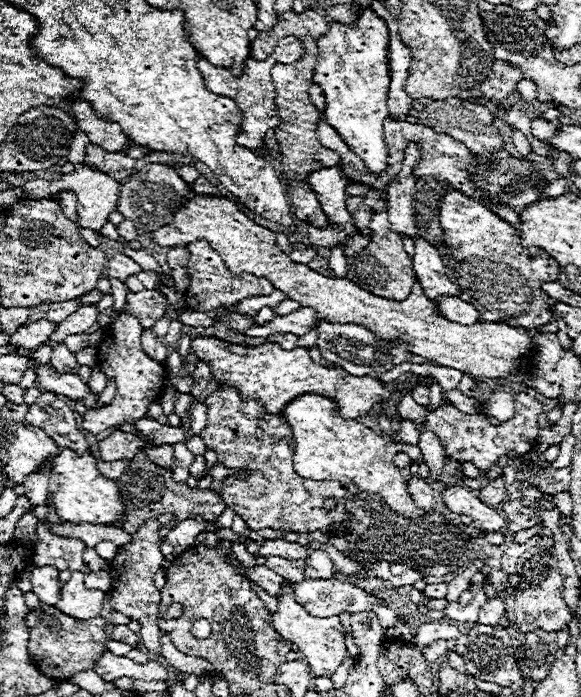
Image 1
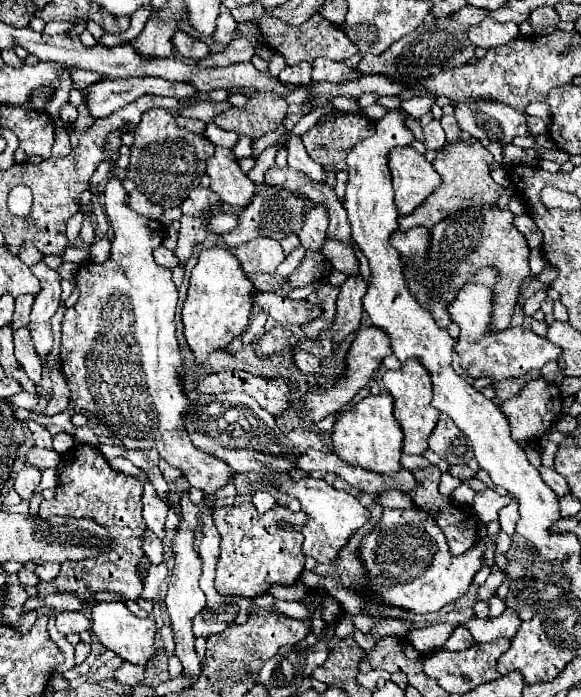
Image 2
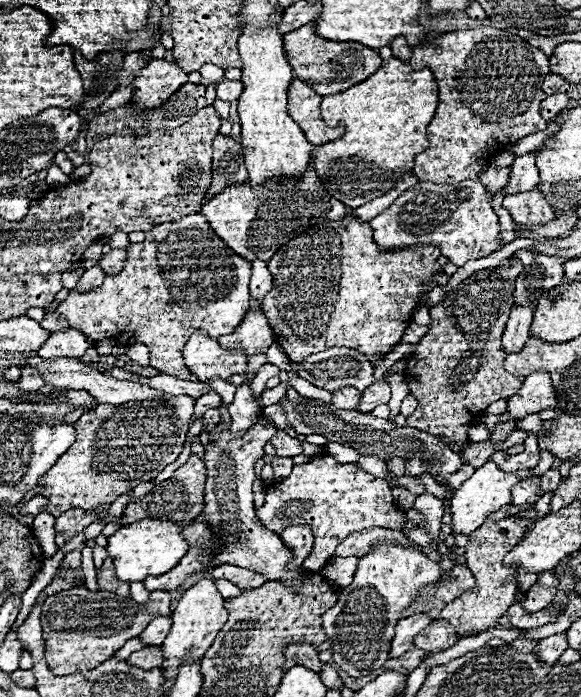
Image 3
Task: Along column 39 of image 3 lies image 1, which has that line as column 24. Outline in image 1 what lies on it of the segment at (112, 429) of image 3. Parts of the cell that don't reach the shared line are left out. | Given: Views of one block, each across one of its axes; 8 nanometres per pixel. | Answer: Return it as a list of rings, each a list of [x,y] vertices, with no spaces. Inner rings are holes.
[[[60,450],[60,454],[54,460],[54,468],[42,468],[36,474],[30,474],[24,482],[26,496],[30,498],[32,506],[40,506],[46,500],[46,494],[54,494],[54,506],[62,522],[90,522],[100,526],[112,526],[122,520],[124,514],[124,502],[120,498],[120,490],[116,480],[104,478],[100,470],[96,468],[96,458],[92,454],[76,454],[72,450]]]

